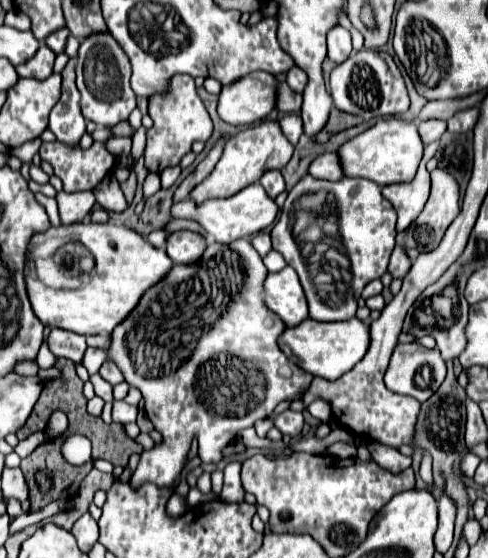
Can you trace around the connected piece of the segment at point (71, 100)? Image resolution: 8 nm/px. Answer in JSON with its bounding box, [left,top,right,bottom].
[49,59,85,147]

